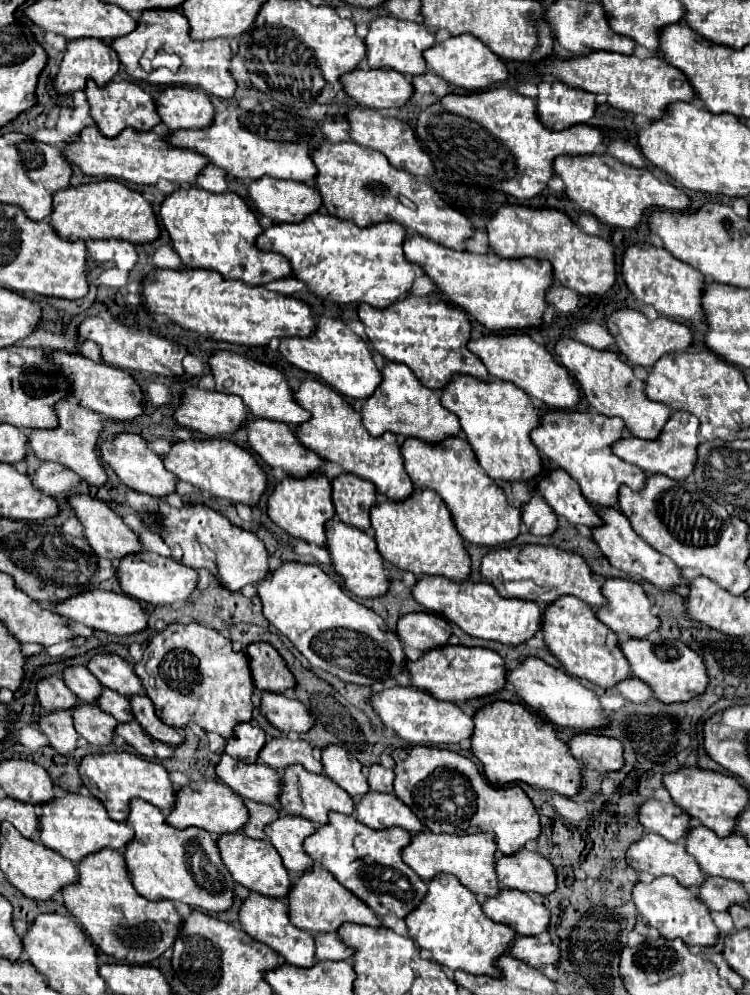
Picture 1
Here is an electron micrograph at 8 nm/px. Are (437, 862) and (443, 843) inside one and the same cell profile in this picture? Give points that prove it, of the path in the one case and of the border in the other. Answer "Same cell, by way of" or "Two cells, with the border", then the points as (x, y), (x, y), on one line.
Same cell, by way of (441, 862)

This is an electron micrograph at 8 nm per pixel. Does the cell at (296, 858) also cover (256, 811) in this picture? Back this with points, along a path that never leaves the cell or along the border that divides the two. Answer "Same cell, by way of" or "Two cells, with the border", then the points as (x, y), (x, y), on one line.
Two cells, with the border (267, 839), (265, 829), (267, 829), (269, 825), (272, 825), (272, 822), (275, 822), (280, 817), (280, 812)

